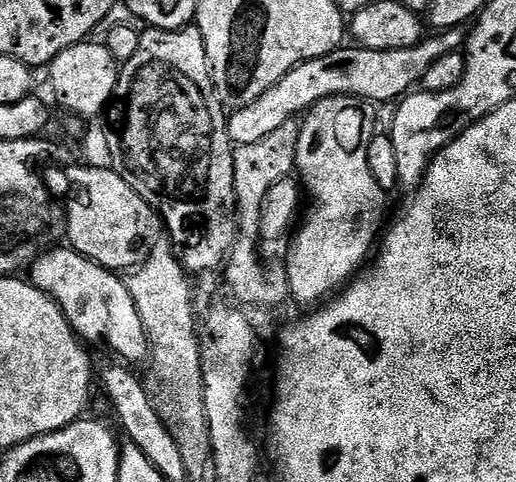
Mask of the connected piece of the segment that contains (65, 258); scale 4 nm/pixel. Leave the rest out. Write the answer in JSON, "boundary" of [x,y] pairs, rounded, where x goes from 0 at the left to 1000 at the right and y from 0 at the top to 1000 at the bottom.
{"boundary":[[[97,515],[62,537],[54,554],[54,583],[110,627],[110,637],[126,649],[126,660],[159,712],[174,720],[205,718],[242,755],[279,753],[287,741],[287,710],[252,595],[240,593],[221,562],[163,535],[149,519],[110,517],[118,515]]]}

